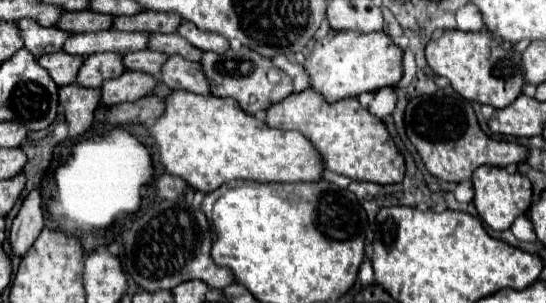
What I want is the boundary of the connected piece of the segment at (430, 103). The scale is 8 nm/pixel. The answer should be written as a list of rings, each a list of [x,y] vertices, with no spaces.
[[[420,96],[412,98],[404,112],[406,136],[418,150],[426,170],[444,182],[464,182],[470,180],[472,172],[478,166],[490,164],[498,168],[506,168],[508,164],[518,164],[526,160],[528,148],[514,142],[498,142],[488,138],[474,116],[474,110],[468,100],[460,96]]]

